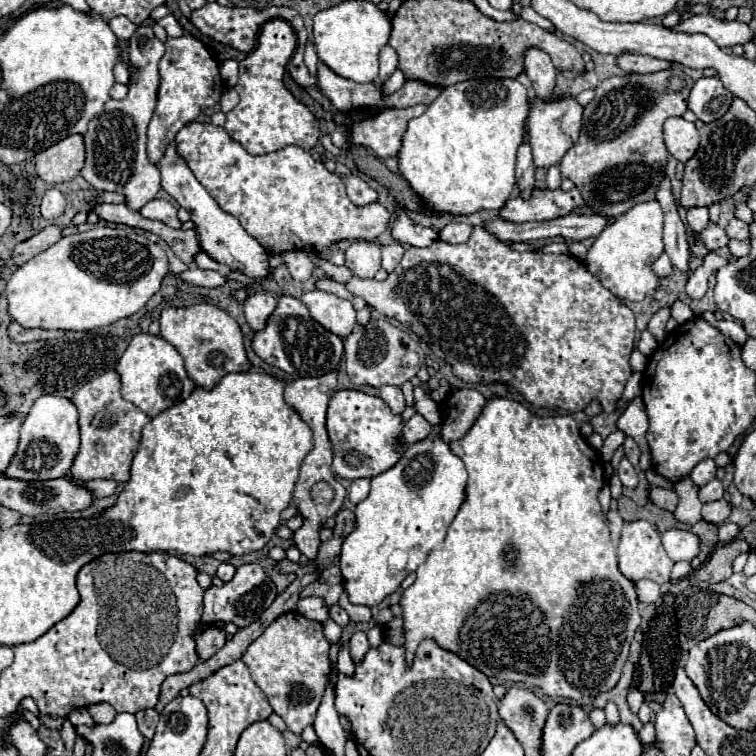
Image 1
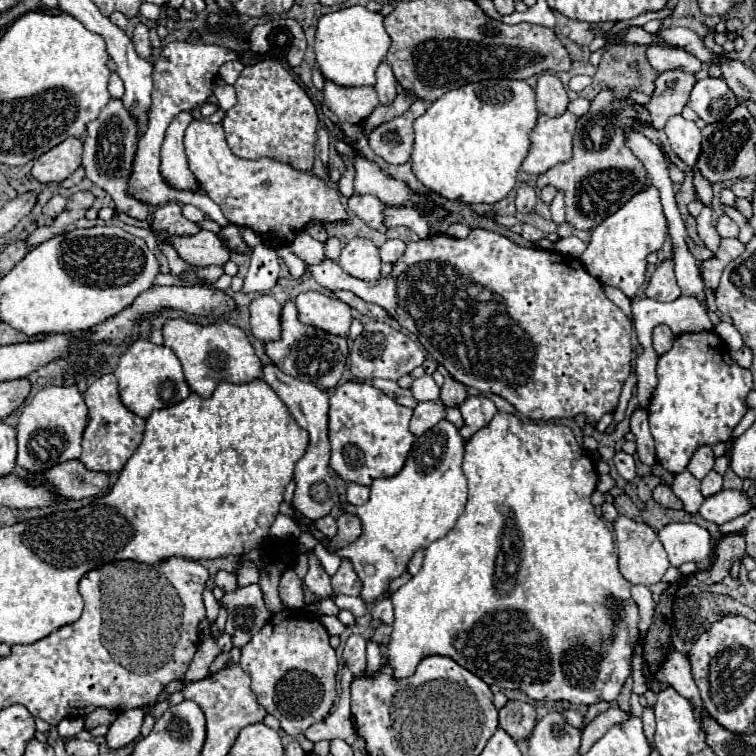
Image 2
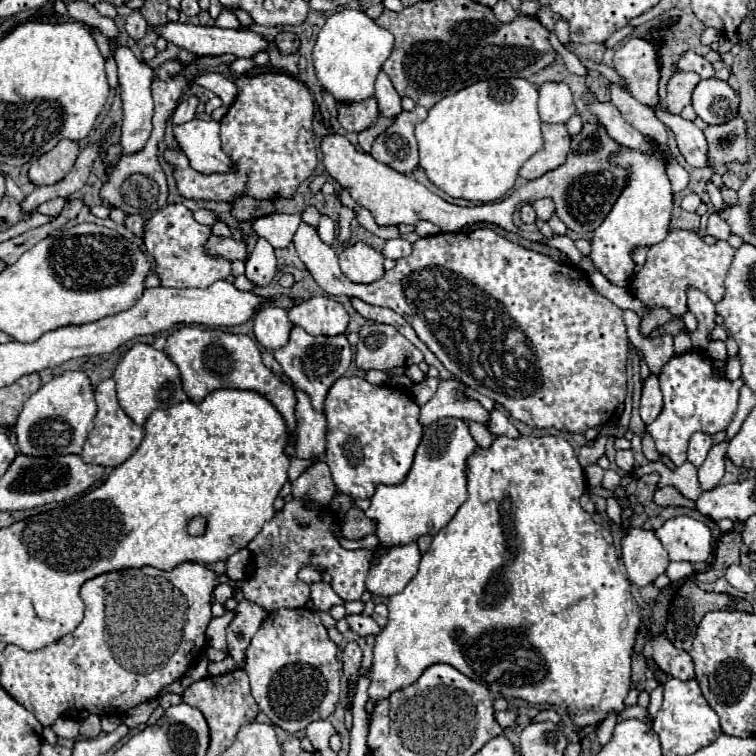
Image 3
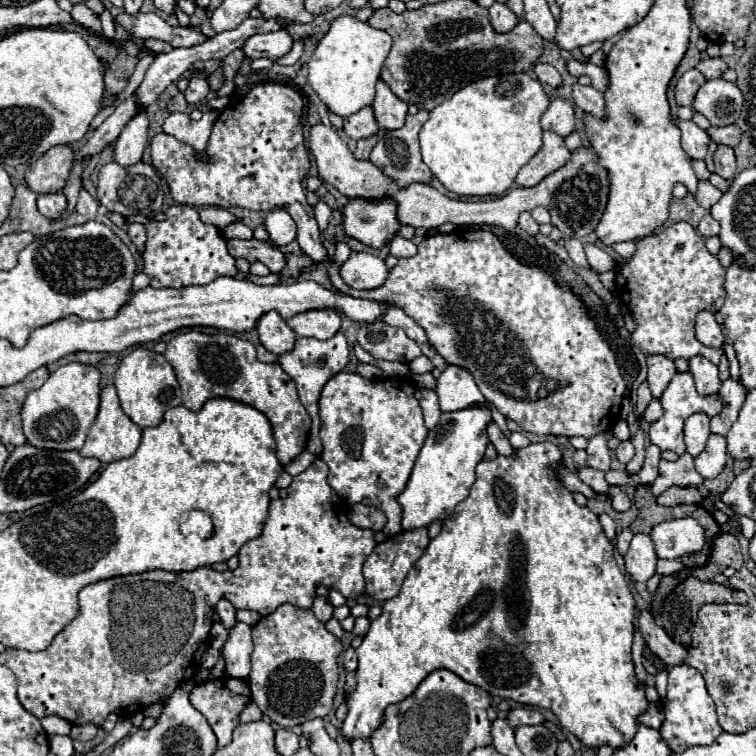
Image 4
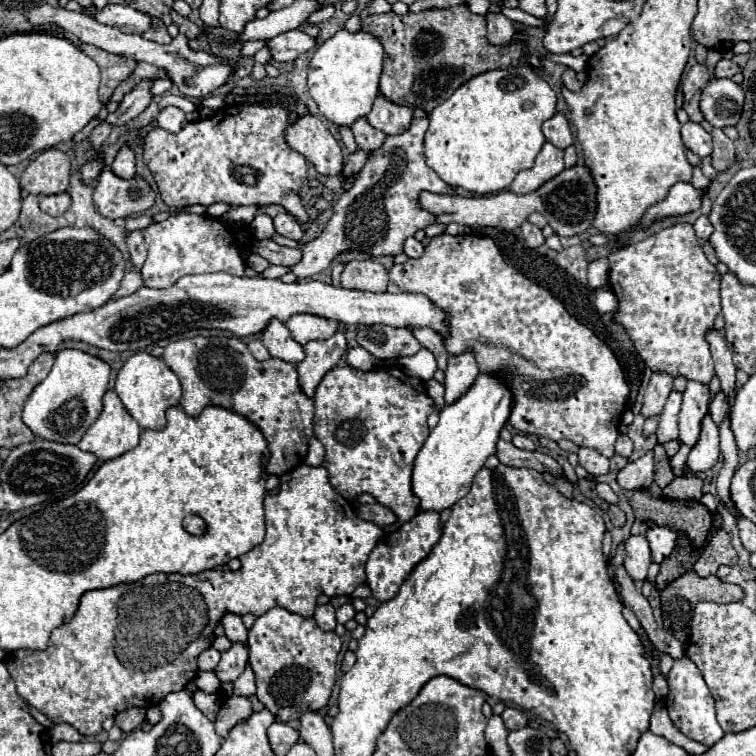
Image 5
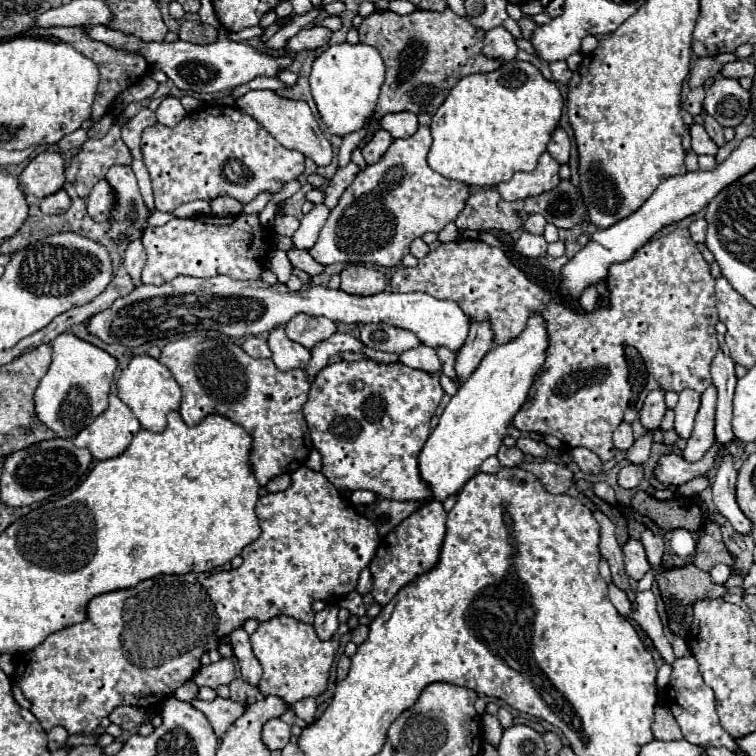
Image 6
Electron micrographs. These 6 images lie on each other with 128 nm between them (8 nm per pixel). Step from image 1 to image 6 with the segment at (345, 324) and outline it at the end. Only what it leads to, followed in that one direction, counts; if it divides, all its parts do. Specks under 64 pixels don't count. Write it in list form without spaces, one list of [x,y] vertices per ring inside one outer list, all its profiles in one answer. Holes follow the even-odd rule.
[[[296,314],[286,326],[286,336],[304,348],[312,350],[318,342],[328,340],[336,332],[336,324],[324,316],[308,316]]]

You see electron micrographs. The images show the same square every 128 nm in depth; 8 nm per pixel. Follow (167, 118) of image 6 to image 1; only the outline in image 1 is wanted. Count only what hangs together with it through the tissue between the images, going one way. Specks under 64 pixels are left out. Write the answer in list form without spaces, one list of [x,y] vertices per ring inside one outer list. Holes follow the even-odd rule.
[[[190,122],[176,134],[178,154],[182,154],[198,178],[198,182],[210,192],[210,196],[224,208],[224,212],[238,218],[242,228],[254,236],[268,254],[282,254],[288,250],[302,250],[312,246],[322,252],[338,240],[374,240],[378,238],[390,222],[390,212],[382,204],[370,204],[358,208],[350,202],[344,190],[344,182],[328,172],[324,164],[316,162],[310,152],[298,146],[286,146],[278,152],[264,156],[250,156],[238,142],[234,142],[222,126],[210,122]]]

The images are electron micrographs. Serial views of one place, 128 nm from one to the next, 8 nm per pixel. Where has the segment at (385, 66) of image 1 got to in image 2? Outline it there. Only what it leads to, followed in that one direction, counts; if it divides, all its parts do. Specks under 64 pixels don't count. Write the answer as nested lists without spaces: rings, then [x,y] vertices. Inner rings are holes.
[[[382,62],[376,70],[374,90],[378,92],[380,104],[392,104],[392,100],[396,98],[396,78],[394,78],[394,74],[386,62]]]

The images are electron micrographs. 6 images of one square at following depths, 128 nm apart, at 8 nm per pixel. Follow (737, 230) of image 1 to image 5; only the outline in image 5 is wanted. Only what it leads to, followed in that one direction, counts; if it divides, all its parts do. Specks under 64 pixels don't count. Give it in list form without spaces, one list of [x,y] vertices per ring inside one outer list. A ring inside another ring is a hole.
[[[700,216],[700,218],[694,222],[694,232],[696,232],[696,236],[702,238],[702,240],[708,240],[708,236],[712,234],[712,230],[714,230],[714,228],[712,228],[708,216]]]

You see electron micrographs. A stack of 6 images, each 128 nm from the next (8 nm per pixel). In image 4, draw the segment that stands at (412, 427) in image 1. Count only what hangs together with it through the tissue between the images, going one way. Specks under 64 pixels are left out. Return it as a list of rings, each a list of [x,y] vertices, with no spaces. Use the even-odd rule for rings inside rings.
[[[448,364],[438,378],[436,394],[440,398],[442,412],[462,410],[472,404],[484,404],[486,400],[474,382],[474,376],[466,368],[454,364]],[[496,422],[488,424],[488,438],[490,438],[490,442],[496,446],[496,450],[498,450],[500,456],[512,456],[512,454],[514,454],[514,448],[510,446],[510,442],[508,442],[508,438],[502,434],[502,430],[496,426]]]

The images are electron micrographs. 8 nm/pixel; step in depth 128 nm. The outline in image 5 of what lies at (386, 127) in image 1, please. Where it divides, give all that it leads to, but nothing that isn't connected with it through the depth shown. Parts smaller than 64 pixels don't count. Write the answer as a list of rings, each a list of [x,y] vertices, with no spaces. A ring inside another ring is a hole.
[[[414,118],[410,128],[402,134],[388,136],[382,148],[368,156],[368,162],[354,178],[350,190],[346,190],[334,204],[332,218],[322,234],[310,242],[298,242],[274,234],[272,240],[280,246],[300,248],[302,260],[292,268],[296,280],[304,280],[326,270],[332,260],[346,252],[364,252],[368,256],[396,256],[402,252],[404,240],[414,236],[416,230],[424,230],[436,222],[428,210],[420,206],[420,192],[428,190],[434,194],[456,194],[432,168],[424,162],[424,134],[428,130],[428,118]]]

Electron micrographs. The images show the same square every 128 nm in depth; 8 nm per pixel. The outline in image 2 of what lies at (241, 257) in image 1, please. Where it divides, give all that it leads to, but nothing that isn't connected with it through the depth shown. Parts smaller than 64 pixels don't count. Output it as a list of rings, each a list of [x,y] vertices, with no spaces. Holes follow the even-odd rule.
[[[180,112],[172,120],[172,124],[166,130],[166,138],[162,144],[162,164],[160,172],[166,178],[166,182],[176,190],[196,190],[196,178],[188,168],[186,154],[184,154],[184,130],[192,122],[192,112]],[[230,224],[230,226],[222,228],[220,238],[226,242],[226,246],[228,246],[230,250],[236,250],[236,248],[238,248],[240,252],[248,250],[248,244],[242,240],[242,236],[240,236],[240,232],[238,232],[238,228],[236,228],[234,224]]]

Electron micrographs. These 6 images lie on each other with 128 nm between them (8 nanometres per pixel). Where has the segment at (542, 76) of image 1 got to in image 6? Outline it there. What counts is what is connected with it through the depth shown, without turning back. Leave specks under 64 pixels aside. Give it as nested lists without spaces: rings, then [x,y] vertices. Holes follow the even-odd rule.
[[[556,128],[556,132],[552,134],[552,140],[548,144],[548,152],[558,164],[566,164],[568,162],[570,140],[568,140],[568,134],[562,128]]]

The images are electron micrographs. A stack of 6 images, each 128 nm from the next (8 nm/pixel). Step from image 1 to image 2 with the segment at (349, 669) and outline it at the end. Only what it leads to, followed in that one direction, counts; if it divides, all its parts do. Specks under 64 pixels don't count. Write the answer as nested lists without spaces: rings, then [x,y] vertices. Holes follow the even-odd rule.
[[[348,666],[342,670],[342,692],[340,692],[340,706],[326,716],[326,720],[312,724],[304,734],[312,742],[320,742],[326,738],[342,738],[344,742],[354,742],[356,740],[356,726],[354,726],[354,716],[350,712],[350,684],[352,684],[352,672]]]

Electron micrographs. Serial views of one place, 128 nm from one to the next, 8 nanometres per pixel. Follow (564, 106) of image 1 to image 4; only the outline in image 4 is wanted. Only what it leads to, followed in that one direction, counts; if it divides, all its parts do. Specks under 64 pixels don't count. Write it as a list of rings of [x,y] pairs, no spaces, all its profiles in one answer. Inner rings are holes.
[[[544,132],[544,146],[540,152],[518,172],[516,184],[522,188],[532,188],[544,180],[554,170],[562,168],[570,160],[570,152],[564,146],[564,140],[554,132]]]

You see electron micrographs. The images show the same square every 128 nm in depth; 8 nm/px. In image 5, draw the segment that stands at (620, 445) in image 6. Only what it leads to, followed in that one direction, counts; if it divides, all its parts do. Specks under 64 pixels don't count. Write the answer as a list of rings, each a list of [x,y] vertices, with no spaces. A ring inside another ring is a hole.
[[[618,434],[618,440],[616,440],[616,452],[622,454],[624,458],[628,458],[632,454],[632,440],[626,436],[626,434]]]

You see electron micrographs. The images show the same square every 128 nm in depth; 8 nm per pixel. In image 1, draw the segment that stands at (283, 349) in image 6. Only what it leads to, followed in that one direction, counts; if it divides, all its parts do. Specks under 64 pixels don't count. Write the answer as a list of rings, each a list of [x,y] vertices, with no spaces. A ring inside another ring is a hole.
[[[252,294],[246,298],[244,314],[246,322],[254,332],[264,330],[264,324],[268,322],[268,316],[274,312],[278,300],[272,294]]]

